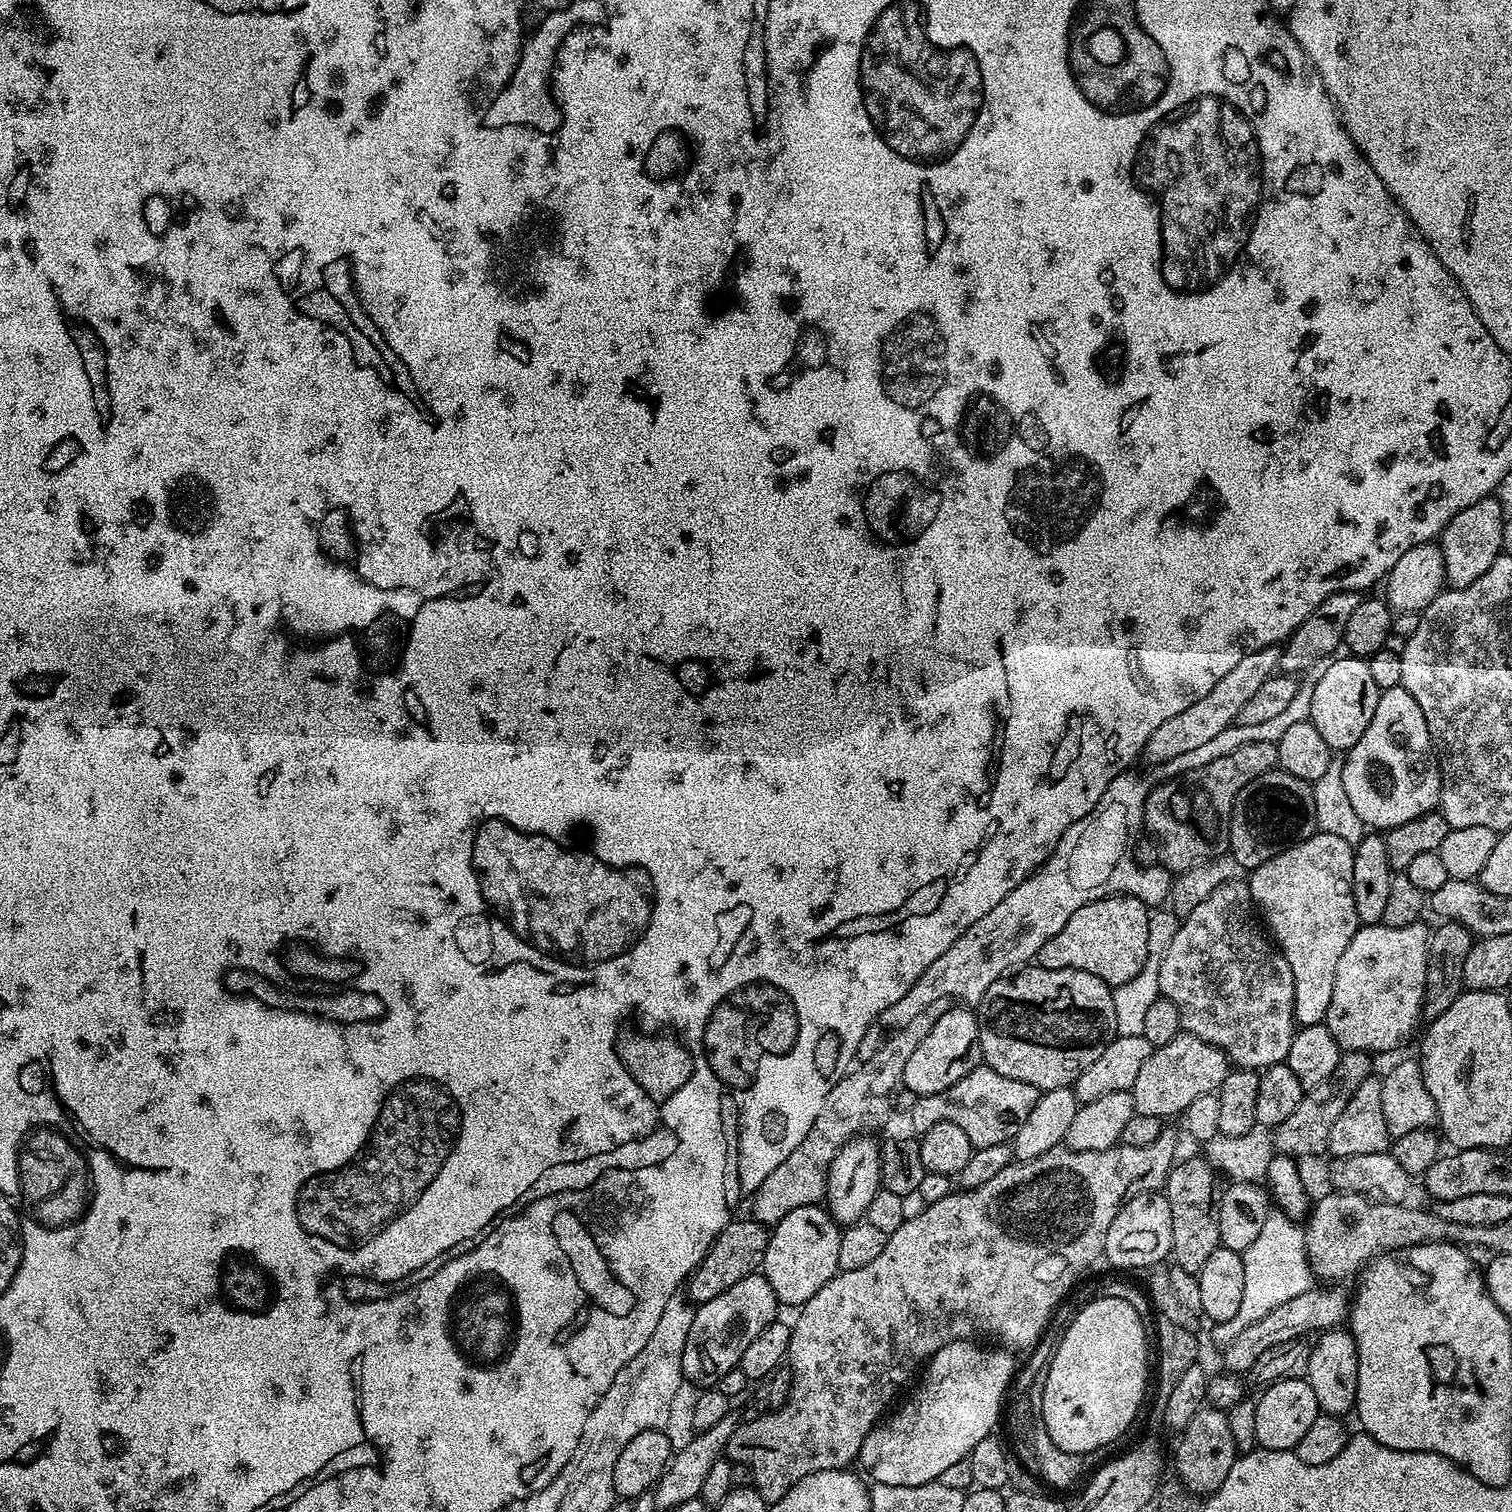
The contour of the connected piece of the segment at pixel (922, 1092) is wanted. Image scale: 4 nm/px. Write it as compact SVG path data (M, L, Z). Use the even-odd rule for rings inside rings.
M950 1006L938 1022L930 1029L930 1034L922 1038L918 1050L910 1054L910 1062L906 1062L904 1071L905 1089L912 1091L913 1097L938 1094L954 1082L966 1078L970 1070L974 1070L981 1063L980 1054L980 1023L976 1021L976 1012L968 1006Z

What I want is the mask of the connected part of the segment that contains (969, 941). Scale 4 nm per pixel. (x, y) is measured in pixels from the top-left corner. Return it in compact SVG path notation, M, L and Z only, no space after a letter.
M1301 683L1294 702L1290 702L1290 706L1282 710L1282 714L1269 718L1259 726L1227 728L1222 730L1222 734L1218 734L1218 738L1206 742L1206 746L1198 746L1198 750L1189 750L1187 754L1165 764L1151 765L1147 769L1151 782L1135 776L1135 771L1132 770L1121 772L1113 778L1094 811L1071 824L1066 834L1062 834L1058 846L1032 875L1014 886L1014 890L1010 890L1010 894L1006 894L1006 898L1002 898L1002 902L998 902L998 906L990 910L990 914L978 918L978 922L974 922L974 926L970 926L966 934L956 939L950 950L942 954L942 958L930 962L918 982L914 982L914 986L910 986L910 990L902 994L898 1002L894 1002L894 1006L882 1013L878 1021L880 1027L895 1030L906 1026L906 1022L918 1018L918 1014L922 1014L926 1006L938 1002L938 998L957 996L960 999L957 1001L960 1002L980 1001L996 980L1001 979L1009 970L1031 961L1038 950L1042 950L1046 941L1054 938L1054 934L1058 934L1058 930L1062 930L1062 926L1070 922L1070 914L1074 914L1074 910L1082 910L1082 906L1100 900L1103 896L1127 894L1143 897L1144 888L1151 884L1160 884L1164 894L1171 893L1173 873L1163 866L1155 866L1149 872L1140 872L1136 865L1136 852L1132 849L1132 843L1139 838L1140 832L1142 836L1145 831L1144 804L1154 787L1153 782L1171 780L1174 776L1206 766L1214 762L1214 758L1230 754L1238 746L1252 740L1280 740L1284 731L1294 726L1294 722L1308 719L1311 701L1312 684Z

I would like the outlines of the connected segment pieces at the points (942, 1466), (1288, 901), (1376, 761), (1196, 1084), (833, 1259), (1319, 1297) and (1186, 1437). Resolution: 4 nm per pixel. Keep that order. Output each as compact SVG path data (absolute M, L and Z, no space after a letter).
M975 1339L955 1340L939 1348L927 1361L922 1372L924 1381L917 1386L916 1393L896 1413L893 1411L887 1419L872 1428L870 1434L866 1434L858 1464L868 1471L869 1481L886 1486L922 1486L939 1481L941 1474L954 1466L954 1462L966 1460L982 1438L993 1435L995 1428L992 1427L1000 1418L1002 1420L1002 1409L1018 1369L1012 1357L1015 1355L1009 1349L1003 1346L983 1348L980 1344L983 1343Z
M1318 830L1310 838L1270 858L1270 862L1262 862L1262 866L1251 869L1246 883L1252 891L1252 903L1266 928L1268 923L1267 931L1271 939L1278 945L1286 962L1290 962L1290 970L1294 974L1297 1025L1324 1023L1324 1016L1330 1010L1330 997L1334 995L1334 974L1338 974L1338 961L1342 959L1346 946L1350 946L1350 938L1354 938L1357 928L1361 927L1358 910L1354 910L1353 845L1346 838Z
M1385 687L1366 734L1348 749L1342 770L1342 785L1358 818L1372 830L1387 830L1410 822L1410 818L1437 811L1440 802L1440 765L1430 738L1422 706L1404 688Z
M1181 1034L1175 1036L1166 1046L1153 1048L1150 1058L1142 1062L1138 1078L1134 1078L1132 1097L1136 1114L1150 1114L1161 1118L1179 1117L1194 1098L1219 1093L1222 1082L1226 1082L1230 1071L1228 1055L1221 1048L1215 1048L1202 1038Z
M807 1204L798 1210L790 1210L786 1218L782 1218L771 1229L766 1246L766 1254L762 1265L762 1275L770 1282L777 1301L781 1305L796 1304L802 1306L838 1271L838 1242L840 1241L841 1225L832 1219L832 1213L820 1204Z
M1334 1284L1325 1286L1313 1286L1289 1302L1284 1302L1281 1306L1266 1314L1257 1323L1252 1323L1246 1329L1233 1338L1230 1343L1223 1347L1225 1371L1237 1374L1249 1373L1258 1358L1265 1353L1272 1351L1278 1345L1284 1345L1288 1341L1301 1339L1306 1335L1327 1331L1330 1328L1339 1327L1347 1321L1351 1311L1351 1295L1342 1289L1344 1287Z
M1211 1406L1200 1408L1179 1436L1180 1441L1176 1444L1175 1475L1193 1494L1207 1498L1219 1490L1222 1482L1226 1482L1226 1474L1230 1474L1230 1466L1234 1466L1238 1455L1227 1411Z

